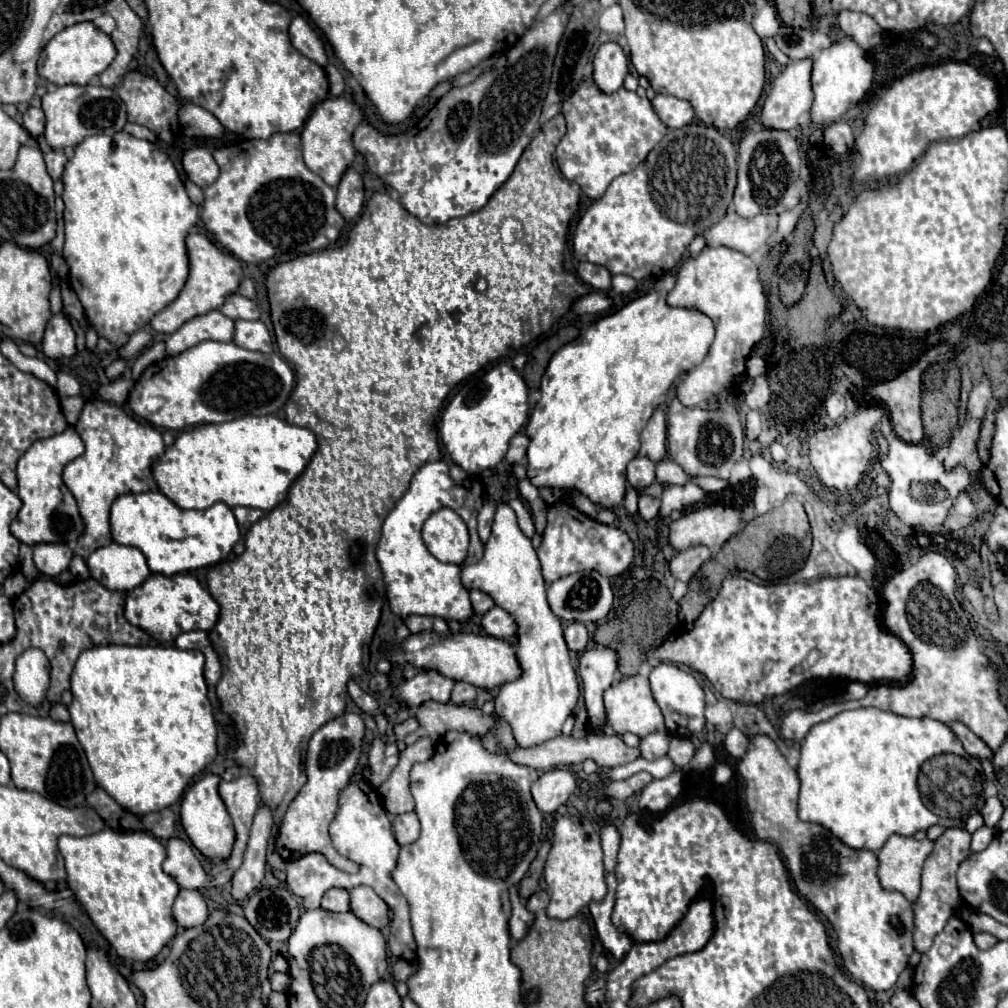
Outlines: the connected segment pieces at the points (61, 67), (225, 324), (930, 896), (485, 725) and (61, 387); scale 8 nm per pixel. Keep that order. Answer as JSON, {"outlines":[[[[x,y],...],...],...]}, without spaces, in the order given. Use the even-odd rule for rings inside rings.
{"outlines":[[[[76,23],[72,27],[56,33],[48,45],[44,47],[44,59],[38,67],[38,75],[46,81],[62,87],[62,85],[86,85],[94,75],[100,75],[116,57],[116,47],[112,39],[96,29],[92,23]]],[[[214,309],[194,317],[192,321],[186,321],[176,333],[172,333],[166,339],[166,353],[178,355],[184,349],[198,345],[200,341],[208,341],[208,339],[232,341],[232,337],[234,337],[234,321],[226,317],[222,311]]],[[[960,827],[946,829],[942,837],[936,839],[936,849],[930,853],[930,857],[924,863],[922,871],[922,893],[918,901],[914,903],[914,913],[916,913],[916,931],[914,931],[914,947],[918,953],[926,953],[932,947],[934,937],[944,929],[946,921],[956,915],[960,907],[960,893],[956,887],[956,871],[960,861],[964,861],[972,851],[970,851],[970,833]]],[[[426,701],[420,705],[417,713],[416,719],[418,720],[420,726],[412,734],[407,735],[404,738],[406,745],[411,745],[416,742],[420,737],[428,735],[432,737],[432,741],[438,741],[444,733],[448,731],[462,731],[462,733],[468,733],[472,737],[480,737],[484,749],[488,749],[490,753],[500,753],[500,747],[498,747],[498,739],[494,737],[492,729],[496,725],[496,717],[492,715],[484,715],[478,707],[468,707],[468,705],[454,705],[454,703],[436,703],[436,701]]],[[[58,373],[58,387],[56,387],[56,391],[58,391],[60,397],[80,395],[80,383],[70,373]]]]}

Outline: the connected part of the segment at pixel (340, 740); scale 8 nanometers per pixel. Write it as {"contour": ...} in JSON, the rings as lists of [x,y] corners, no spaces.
{"contour":[[[344,713],[342,717],[326,723],[322,729],[318,729],[308,745],[306,753],[306,777],[308,781],[300,789],[300,793],[292,799],[288,805],[282,821],[280,821],[280,831],[276,837],[276,853],[284,861],[294,861],[300,855],[308,853],[322,853],[330,865],[344,873],[356,873],[358,865],[344,859],[342,855],[336,853],[332,847],[330,835],[328,835],[328,825],[336,813],[338,807],[338,795],[340,791],[350,783],[350,777],[354,775],[356,767],[362,761],[362,741],[364,741],[364,721],[356,713]]]}

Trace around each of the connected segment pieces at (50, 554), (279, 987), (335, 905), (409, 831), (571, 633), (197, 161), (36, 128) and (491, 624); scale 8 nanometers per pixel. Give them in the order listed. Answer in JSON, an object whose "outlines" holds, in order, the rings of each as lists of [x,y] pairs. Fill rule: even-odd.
{"outlines":[[[[54,543],[34,545],[34,563],[36,563],[38,571],[48,577],[56,577],[62,571],[66,571],[72,557],[74,557],[72,549],[64,543],[60,543],[60,545],[54,545]]],[[[272,973],[270,975],[270,981],[272,981],[272,989],[274,991],[280,991],[280,993],[286,993],[288,991],[290,977],[286,973]]],[[[328,889],[328,893],[324,893],[322,897],[322,909],[326,911],[348,911],[350,909],[350,895],[346,889]]],[[[416,813],[396,815],[396,819],[392,821],[392,831],[394,831],[394,837],[400,845],[414,843],[420,835],[420,821],[418,821]]],[[[570,623],[566,629],[564,629],[564,639],[568,643],[568,649],[570,651],[584,651],[586,645],[588,645],[588,631],[586,631],[586,625],[584,623]]],[[[206,147],[188,149],[182,157],[182,165],[188,179],[202,189],[212,185],[212,181],[216,181],[218,177],[218,165]]],[[[30,107],[30,109],[24,113],[24,129],[26,129],[34,139],[38,139],[40,135],[44,135],[44,113],[42,113],[42,109]]],[[[492,607],[484,617],[482,617],[482,629],[486,631],[486,635],[496,637],[496,639],[512,639],[516,635],[516,625],[510,619],[510,615],[500,609],[500,607]]]]}

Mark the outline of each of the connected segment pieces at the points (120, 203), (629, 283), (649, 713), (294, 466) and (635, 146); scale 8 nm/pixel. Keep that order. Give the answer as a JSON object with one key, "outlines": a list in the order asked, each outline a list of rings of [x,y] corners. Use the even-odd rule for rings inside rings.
{"outlines":[[[[126,131],[112,137],[86,137],[74,157],[66,163],[64,175],[64,261],[70,267],[70,285],[76,291],[88,323],[121,347],[128,337],[150,323],[150,319],[170,305],[188,277],[188,255],[184,239],[190,225],[198,221],[198,207],[186,195],[184,183],[170,157],[154,143],[136,139]]],[[[616,275],[616,277],[612,279],[612,289],[614,289],[614,293],[618,293],[618,295],[630,293],[630,291],[634,291],[636,287],[638,287],[638,281],[632,279],[632,277],[628,277],[628,275]]],[[[632,675],[622,679],[620,683],[614,683],[606,693],[604,693],[604,705],[606,705],[606,715],[608,715],[608,725],[618,733],[634,733],[638,737],[646,737],[656,731],[664,731],[664,717],[660,707],[656,705],[648,679],[642,675]]],[[[246,415],[234,421],[210,423],[182,431],[174,439],[174,443],[166,447],[164,455],[152,463],[152,477],[160,493],[164,493],[180,509],[208,509],[210,505],[222,501],[228,507],[242,505],[242,507],[270,511],[280,501],[286,499],[290,485],[304,471],[316,447],[318,447],[316,437],[310,429],[290,425],[288,421],[278,419],[274,415],[264,415],[264,417]]],[[[592,79],[582,81],[580,87],[564,101],[562,115],[566,117],[568,131],[556,147],[556,163],[558,163],[560,171],[564,173],[564,177],[568,181],[576,181],[580,185],[582,193],[588,195],[590,199],[600,199],[614,177],[636,169],[668,131],[666,125],[660,121],[660,117],[654,113],[652,105],[646,97],[638,97],[634,91],[628,91],[624,87],[606,95],[594,85]]]]}

